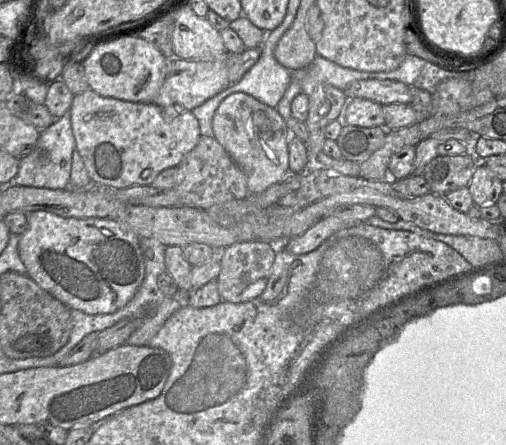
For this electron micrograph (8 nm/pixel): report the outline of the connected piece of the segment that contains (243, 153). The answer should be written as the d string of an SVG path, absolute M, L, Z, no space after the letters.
M238 92L227 96L217 108L212 122L214 138L226 150L247 177L250 194L259 194L289 171L290 130L276 108Z

